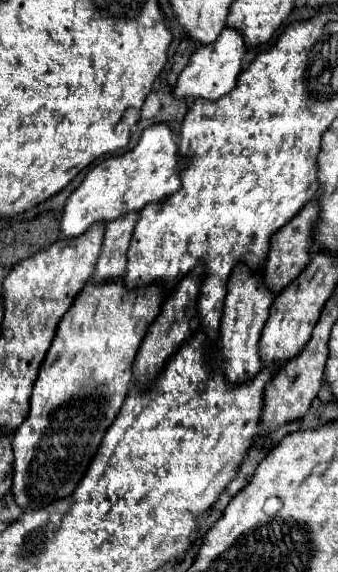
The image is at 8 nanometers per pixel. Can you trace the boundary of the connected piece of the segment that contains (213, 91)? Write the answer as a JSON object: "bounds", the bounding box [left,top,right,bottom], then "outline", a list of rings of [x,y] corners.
{"bounds":[174,27,246,99],"outline":[[[224,27],[224,31],[220,33],[220,37],[216,39],[216,43],[212,45],[204,45],[198,47],[192,57],[190,63],[186,65],[186,69],[180,73],[178,83],[174,87],[176,97],[204,97],[204,99],[220,99],[222,95],[226,95],[228,91],[234,89],[236,85],[236,77],[242,71],[242,59],[246,55],[246,43],[240,31],[232,29],[232,27]]]}

